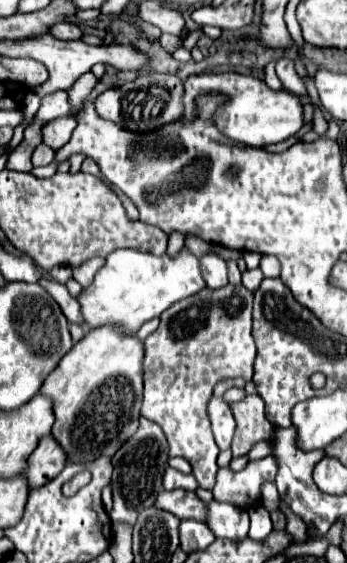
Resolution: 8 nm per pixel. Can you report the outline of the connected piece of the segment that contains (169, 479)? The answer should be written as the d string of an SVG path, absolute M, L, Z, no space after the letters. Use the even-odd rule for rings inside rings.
M168 465L166 471L164 471L162 483L164 483L164 489L168 489L168 491L170 491L170 489L186 489L186 491L194 491L194 489L198 487L194 475L186 475L186 473L182 473L182 471L176 471L176 469L172 469L170 465Z

